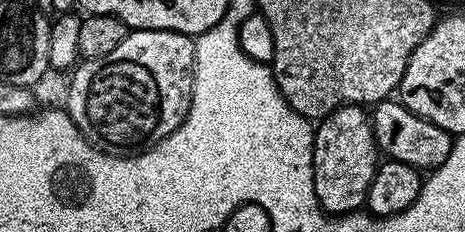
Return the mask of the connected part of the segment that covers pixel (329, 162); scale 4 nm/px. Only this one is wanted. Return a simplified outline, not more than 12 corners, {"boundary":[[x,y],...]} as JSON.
{"boundary":[[369,112],[319,120],[312,180],[320,207],[365,206],[378,166]]}

